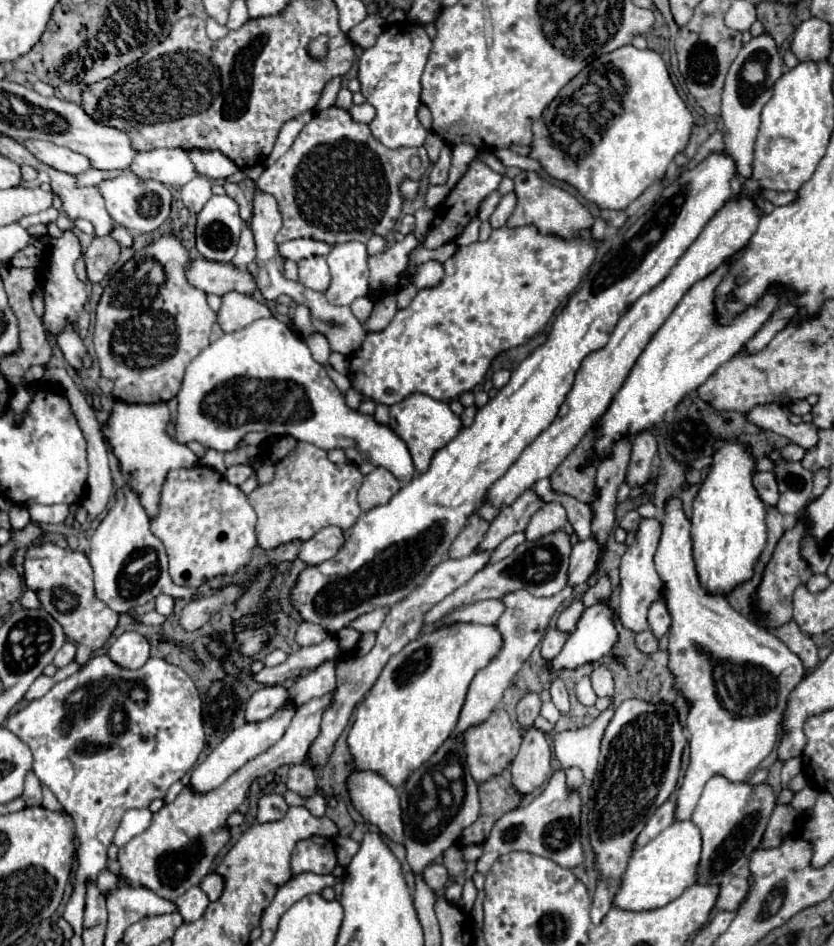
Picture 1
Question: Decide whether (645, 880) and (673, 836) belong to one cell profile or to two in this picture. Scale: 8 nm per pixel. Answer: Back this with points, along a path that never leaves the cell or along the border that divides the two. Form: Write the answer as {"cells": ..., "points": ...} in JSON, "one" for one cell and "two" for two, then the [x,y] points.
{"cells":"one","points":[[664,858]]}

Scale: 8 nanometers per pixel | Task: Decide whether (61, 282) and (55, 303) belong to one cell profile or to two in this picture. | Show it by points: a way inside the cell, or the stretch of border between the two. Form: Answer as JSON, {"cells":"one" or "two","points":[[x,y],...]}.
{"cells":"one","points":[[69,298]]}

